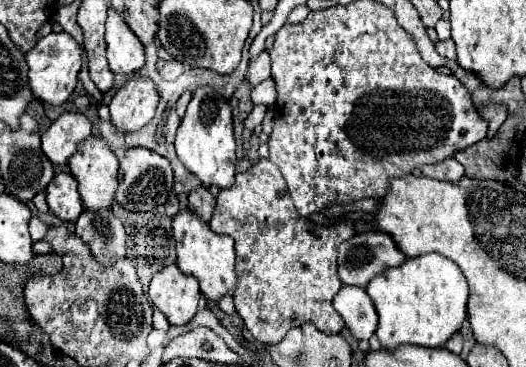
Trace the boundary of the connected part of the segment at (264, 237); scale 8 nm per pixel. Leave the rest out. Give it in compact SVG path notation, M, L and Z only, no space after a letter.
M259 159L245 173L237 173L235 185L219 191L209 227L235 239L239 285L233 299L239 317L257 341L279 343L291 327L307 321L329 333L345 327L333 309L333 297L341 289L335 265L337 247L355 235L353 223L323 227L301 217L281 171L269 159Z

